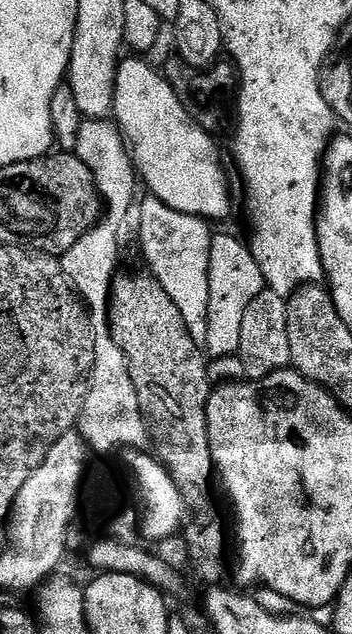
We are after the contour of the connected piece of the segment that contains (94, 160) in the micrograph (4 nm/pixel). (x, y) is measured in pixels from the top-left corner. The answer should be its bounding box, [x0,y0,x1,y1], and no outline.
[63,119,139,276]

